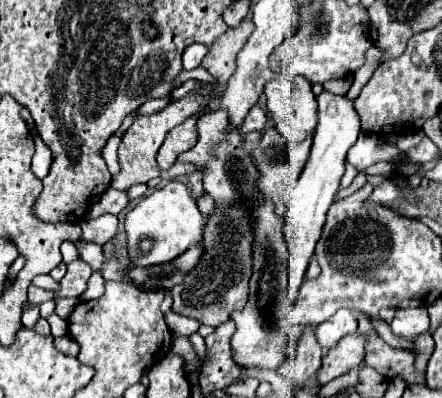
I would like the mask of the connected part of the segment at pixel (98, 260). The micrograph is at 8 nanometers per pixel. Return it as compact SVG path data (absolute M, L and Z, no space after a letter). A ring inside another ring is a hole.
M76 239L76 241L74 241L74 245L76 245L76 249L78 249L80 257L82 257L84 261L88 261L88 263L92 265L92 269L94 269L94 271L100 271L102 263L104 263L104 257L100 257L100 245L90 243L90 241L80 243L80 239Z

